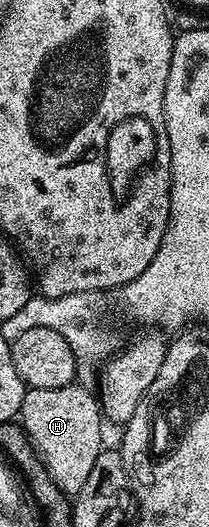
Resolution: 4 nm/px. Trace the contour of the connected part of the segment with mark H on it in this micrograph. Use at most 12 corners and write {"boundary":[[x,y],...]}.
{"boundary":[[29,388],[19,423],[70,498],[103,447],[98,397]]}

